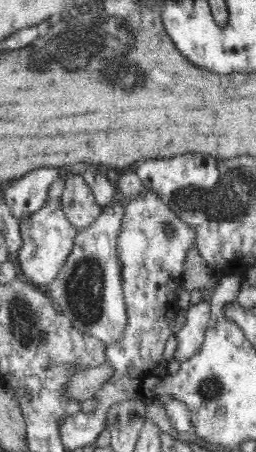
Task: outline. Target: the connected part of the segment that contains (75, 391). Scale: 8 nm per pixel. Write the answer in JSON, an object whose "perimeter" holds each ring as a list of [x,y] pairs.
{"perimeter":[[[107,363],[77,370],[68,378],[65,395],[67,399],[77,400],[80,404],[93,397],[113,375],[114,368]]]}

